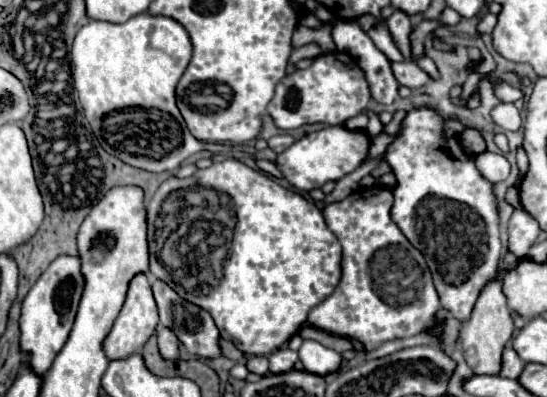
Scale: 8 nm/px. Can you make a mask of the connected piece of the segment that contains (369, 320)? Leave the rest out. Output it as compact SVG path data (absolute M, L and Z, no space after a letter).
M373 186L373 188L359 188L345 200L329 204L323 210L325 220L329 214L327 226L337 236L343 248L341 282L337 284L335 292L329 298L325 298L309 312L309 324L319 330L327 330L329 334L335 336L355 338L365 346L367 352L375 350L387 340L419 334L431 322L435 310L439 310L441 306L423 254L415 246L411 246L411 242L403 236L399 226L391 220L389 216L391 206L393 206L393 192L383 186Z

